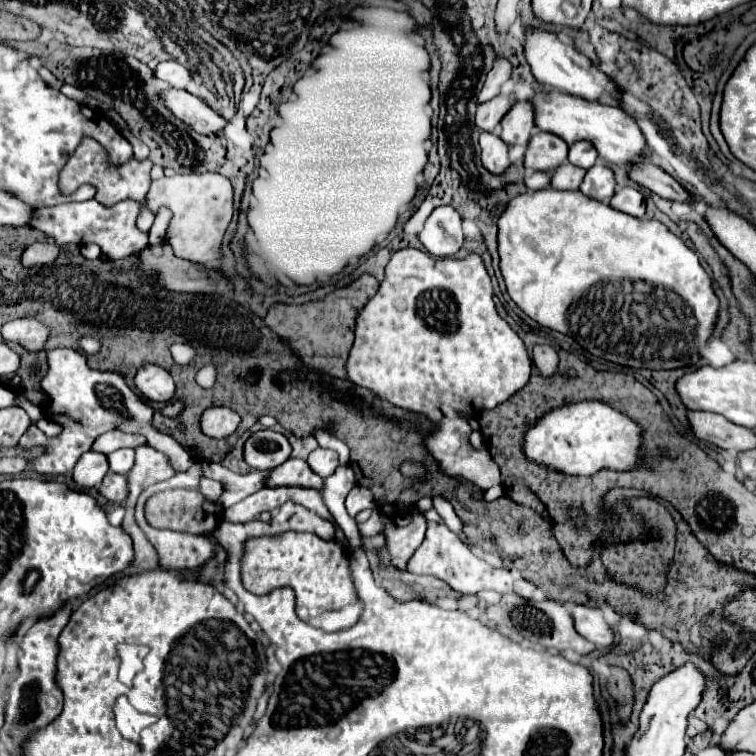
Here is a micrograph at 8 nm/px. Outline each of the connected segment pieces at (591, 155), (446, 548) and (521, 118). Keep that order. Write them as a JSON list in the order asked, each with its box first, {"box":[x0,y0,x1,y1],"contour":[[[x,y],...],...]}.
[{"box":[569,142,597,170],"contour":[[[575,142],[569,146],[569,162],[583,170],[589,170],[597,160],[597,150],[589,142]]]},{"box":[407,522,511,594],"contour":[[[427,522],[425,540],[417,548],[417,552],[413,556],[413,562],[407,565],[409,573],[437,576],[461,594],[479,594],[483,590],[495,590],[495,592],[503,594],[511,586],[509,572],[493,568],[489,562],[485,562],[483,558],[473,554],[473,550],[465,542],[461,542],[461,538],[455,532],[451,532],[445,524],[437,524],[437,522]]]},{"box":[501,100,535,146],"contour":[[[527,100],[515,102],[511,110],[505,114],[501,120],[501,140],[509,146],[521,144],[525,146],[535,132],[535,122],[533,122],[533,108],[529,106]]]}]

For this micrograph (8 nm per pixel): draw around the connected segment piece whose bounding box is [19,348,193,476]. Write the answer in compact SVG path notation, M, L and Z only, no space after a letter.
M57 348L51 350L47 356L49 356L49 372L41 380L41 388L49 394L51 402L45 406L45 416L55 420L57 424L65 424L65 428L57 438L48 438L35 424L31 424L20 438L19 444L24 448L47 446L47 454L33 462L33 470L37 474L61 476L61 474L71 472L75 462L81 458L81 454L91 448L93 438L97 438L99 434L103 434L107 430L115 430L115 428L119 428L123 432L145 436L149 446L153 446L155 450L159 450L167 456L167 460L169 460L169 464L173 464L175 472L185 472L185 470L189 470L189 466L193 466L193 458L181 444L177 444L171 436L159 434L151 426L153 410L145 402L139 400L137 392L125 384L123 376L119 376L117 372L91 370L85 362L85 356L71 348Z

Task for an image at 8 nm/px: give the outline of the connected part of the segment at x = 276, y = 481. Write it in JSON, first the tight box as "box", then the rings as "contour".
{"box":[265,458,323,490],"contour":[[[289,458],[285,464],[277,466],[273,472],[267,474],[265,488],[271,486],[305,486],[323,490],[323,478],[319,478],[305,460]]]}

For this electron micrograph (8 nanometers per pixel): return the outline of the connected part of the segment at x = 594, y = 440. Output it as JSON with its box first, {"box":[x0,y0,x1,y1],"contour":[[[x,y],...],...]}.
{"box":[523,402,641,476],"contour":[[[573,402],[571,406],[559,406],[559,410],[545,412],[525,434],[523,434],[523,454],[533,464],[551,468],[569,476],[593,476],[599,470],[633,470],[637,458],[641,458],[641,426],[631,418],[625,418],[619,410],[605,406],[603,402]]]}

